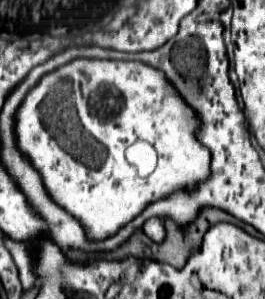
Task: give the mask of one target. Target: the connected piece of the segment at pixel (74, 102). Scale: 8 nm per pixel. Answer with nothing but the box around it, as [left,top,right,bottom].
[16,59,210,239]

